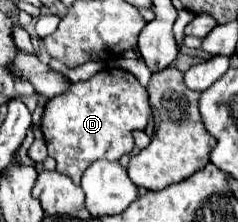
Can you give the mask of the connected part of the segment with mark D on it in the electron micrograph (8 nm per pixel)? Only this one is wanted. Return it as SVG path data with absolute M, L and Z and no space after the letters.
M101 70L87 82L77 82L63 96L47 102L41 120L49 156L57 162L57 172L81 182L85 168L95 160L119 160L133 150L133 130L143 130L149 120L149 100L139 80L125 70Z

